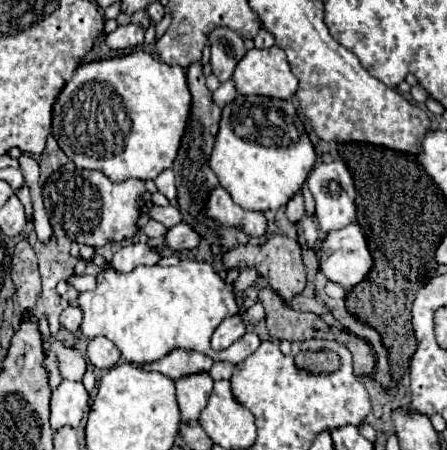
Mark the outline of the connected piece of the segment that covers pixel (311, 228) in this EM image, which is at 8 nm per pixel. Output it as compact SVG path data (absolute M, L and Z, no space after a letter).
M305 215L301 219L301 227L303 227L303 237L305 237L303 249L315 249L315 243L317 243L317 225L315 225L313 217Z

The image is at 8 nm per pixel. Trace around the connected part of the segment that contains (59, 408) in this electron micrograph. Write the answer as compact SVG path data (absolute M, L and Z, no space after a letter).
M61 381L51 399L51 427L57 431L63 425L77 427L89 403L89 393L81 381Z

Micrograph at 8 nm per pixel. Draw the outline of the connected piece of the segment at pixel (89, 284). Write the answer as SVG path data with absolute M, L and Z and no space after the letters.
M75 275L75 277L71 277L67 283L73 285L77 291L83 293L83 291L91 291L91 289L95 289L97 279L95 279L93 275Z

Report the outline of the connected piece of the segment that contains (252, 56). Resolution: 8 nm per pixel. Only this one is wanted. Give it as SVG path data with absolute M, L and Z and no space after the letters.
M249 49L237 63L233 83L239 95L265 95L291 99L297 91L297 79L289 69L283 49Z

